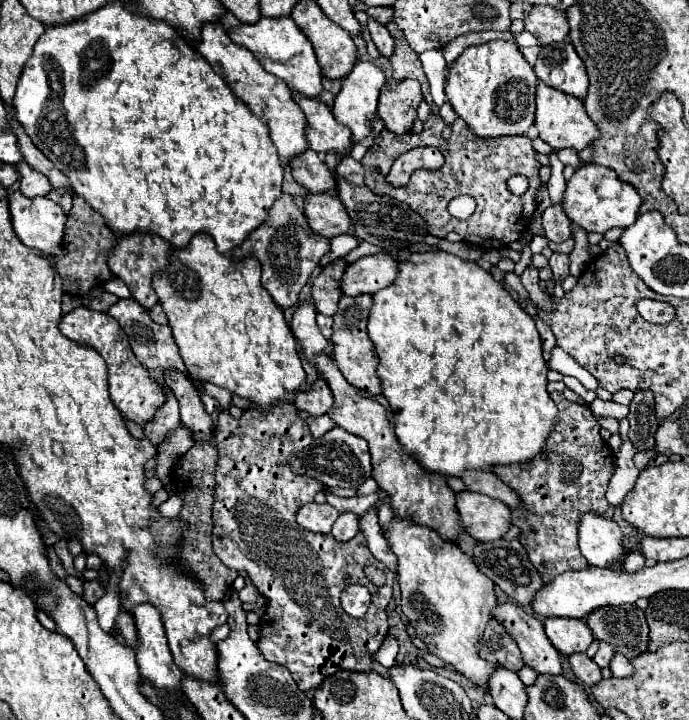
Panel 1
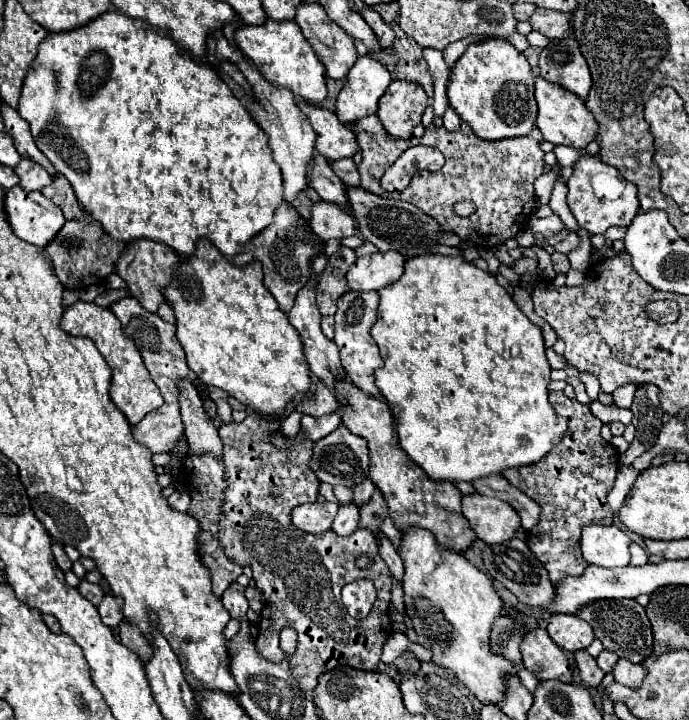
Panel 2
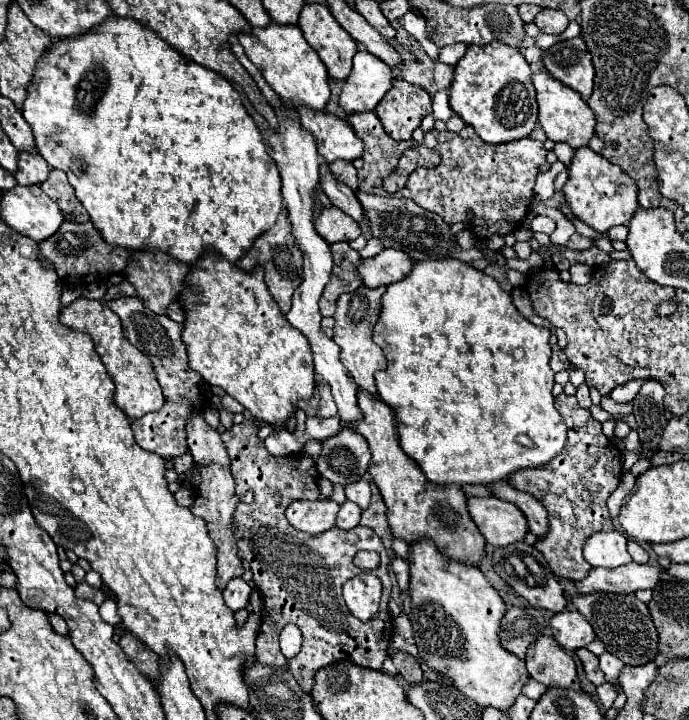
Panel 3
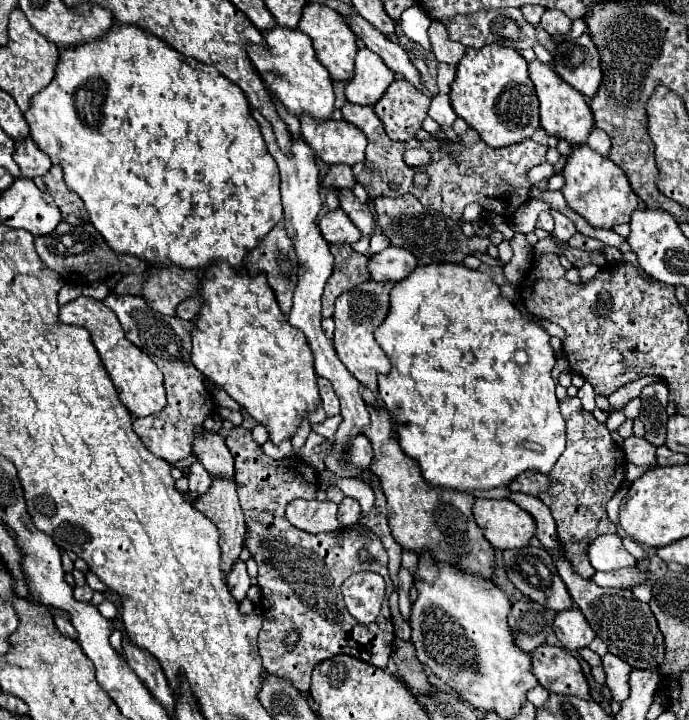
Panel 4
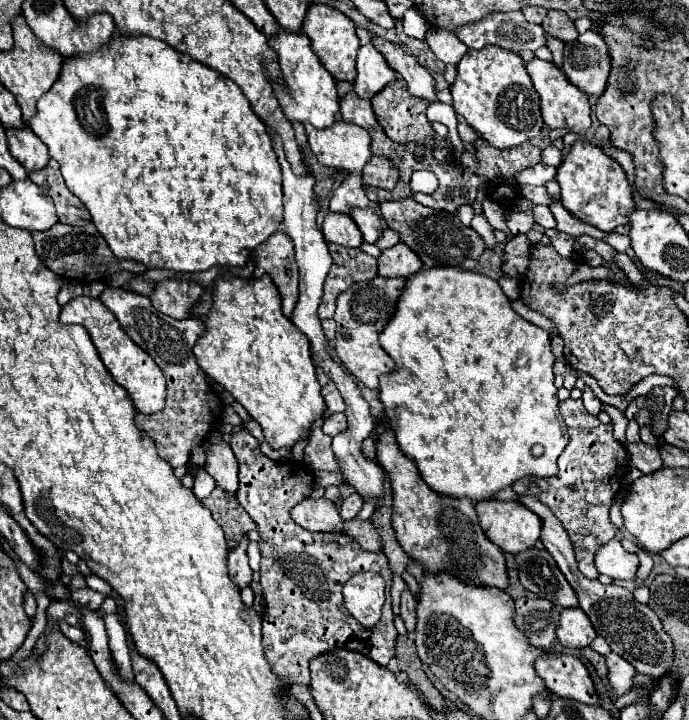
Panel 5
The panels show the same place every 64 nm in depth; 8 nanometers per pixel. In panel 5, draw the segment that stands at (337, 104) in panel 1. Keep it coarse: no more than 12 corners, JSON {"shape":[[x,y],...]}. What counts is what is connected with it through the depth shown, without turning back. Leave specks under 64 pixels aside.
{"shape":[[372,42],[358,50],[354,92],[370,100],[396,80]]}

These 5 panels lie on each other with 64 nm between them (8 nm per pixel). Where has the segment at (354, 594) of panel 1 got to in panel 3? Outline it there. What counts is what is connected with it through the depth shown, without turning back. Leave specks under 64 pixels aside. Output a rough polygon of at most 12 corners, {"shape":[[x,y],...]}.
{"shape":[[363,572],[344,583],[342,595],[352,616],[372,620],[382,584]]}

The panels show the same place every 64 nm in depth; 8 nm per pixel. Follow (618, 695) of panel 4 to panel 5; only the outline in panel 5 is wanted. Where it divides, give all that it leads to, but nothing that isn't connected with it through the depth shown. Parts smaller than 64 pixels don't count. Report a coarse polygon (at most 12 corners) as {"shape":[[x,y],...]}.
{"shape":[[614,652],[606,656],[608,680],[618,696],[628,692],[634,670]]}

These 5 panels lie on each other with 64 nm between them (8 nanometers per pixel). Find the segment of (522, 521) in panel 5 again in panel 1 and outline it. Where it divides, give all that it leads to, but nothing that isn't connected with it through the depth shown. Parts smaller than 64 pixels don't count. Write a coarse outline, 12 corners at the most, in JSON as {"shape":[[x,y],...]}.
{"shape":[[466,490],[456,496],[464,530],[478,542],[500,540],[510,508]]}

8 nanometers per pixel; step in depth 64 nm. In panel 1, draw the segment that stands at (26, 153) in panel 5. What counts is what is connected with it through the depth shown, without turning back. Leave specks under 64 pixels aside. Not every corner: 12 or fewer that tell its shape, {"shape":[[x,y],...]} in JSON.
{"shape":[[24,162],[20,172],[20,190],[24,196],[46,196],[52,184],[42,172]]}

